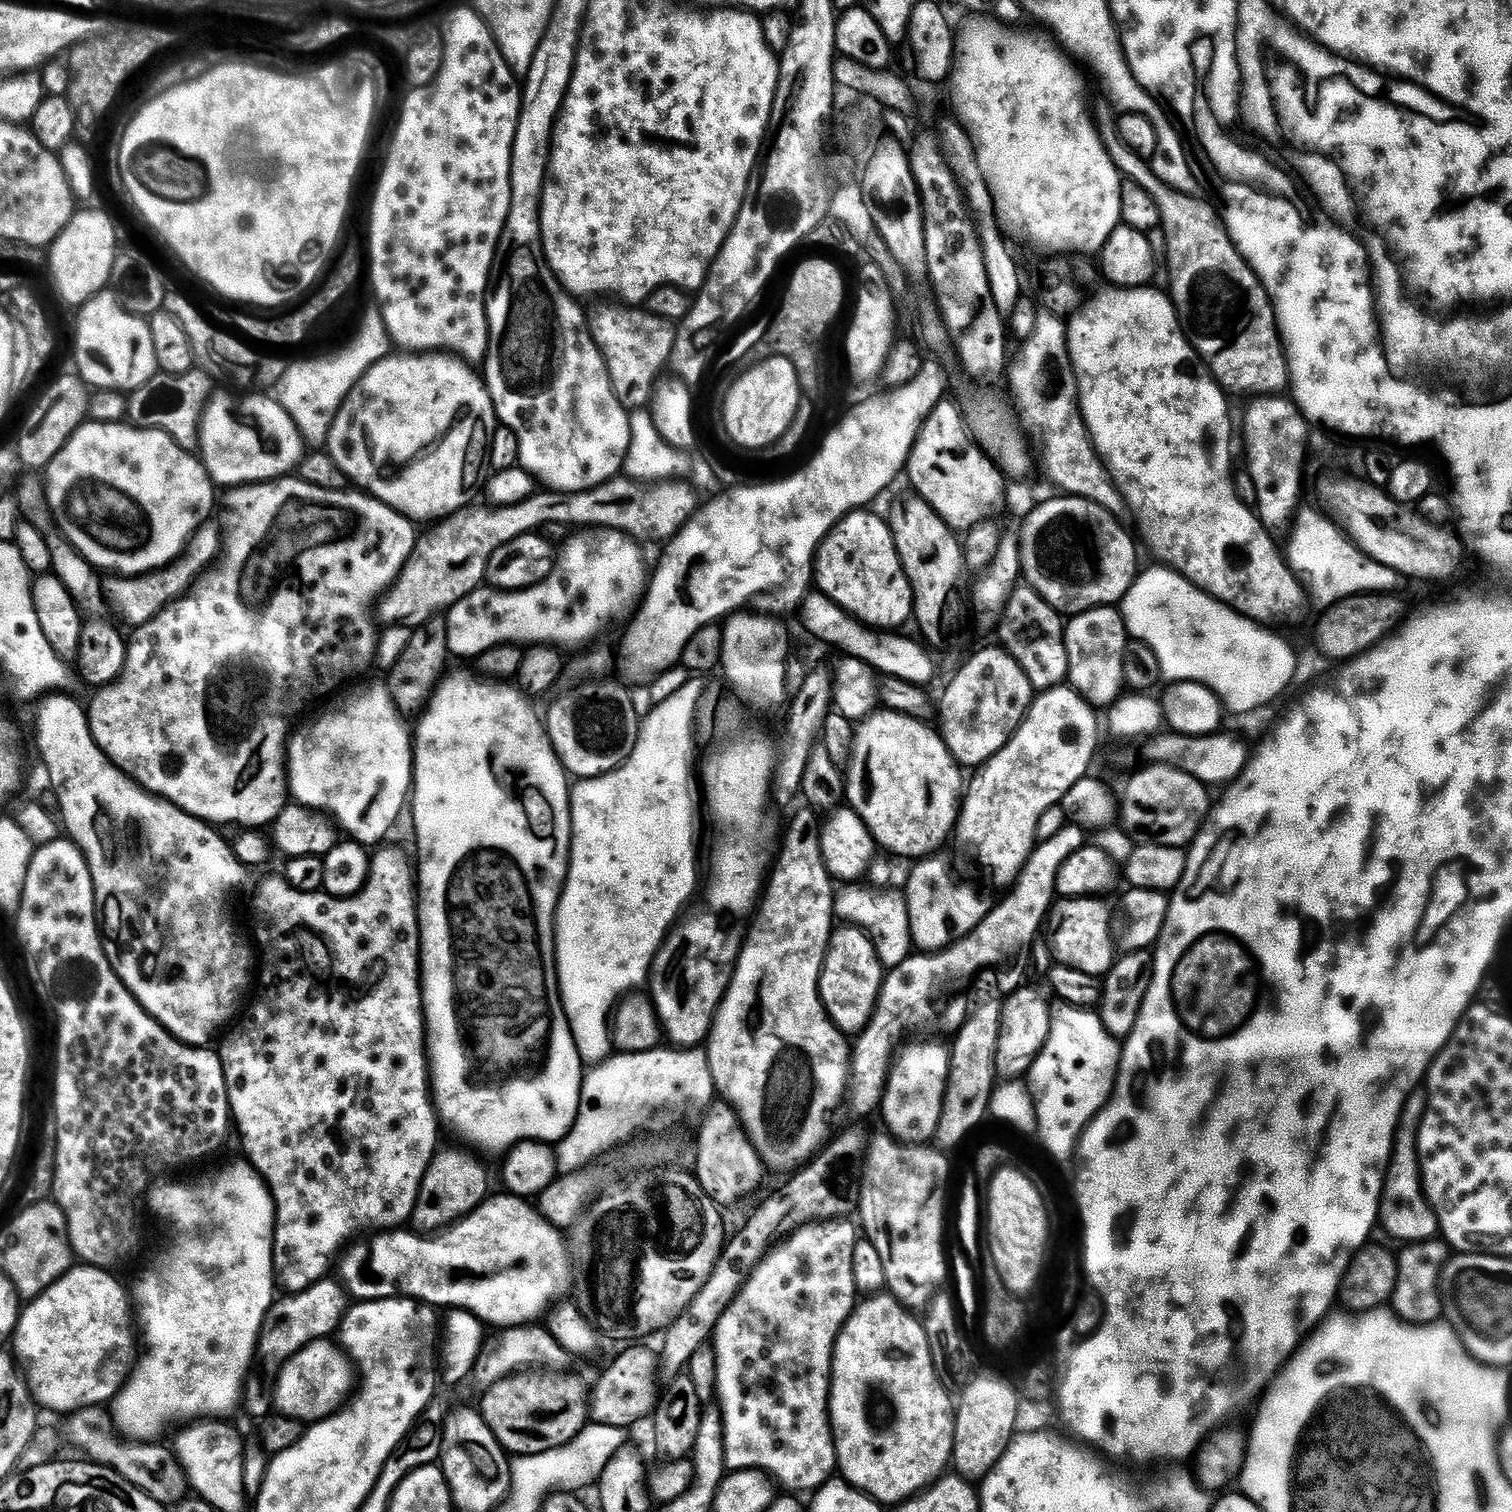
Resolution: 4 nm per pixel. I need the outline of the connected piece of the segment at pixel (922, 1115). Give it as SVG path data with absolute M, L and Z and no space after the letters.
M920 1044L899 1055L888 1077L888 1086L884 1089L882 1113L888 1123L887 1131L904 1146L924 1146L935 1137L939 1116L943 1110L944 1092L947 1089L949 1049L938 1044Z

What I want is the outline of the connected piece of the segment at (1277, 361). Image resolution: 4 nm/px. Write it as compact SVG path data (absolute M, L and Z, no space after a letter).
M1115 134L1104 136L1114 166L1121 177L1137 183L1154 200L1160 211L1160 224L1165 232L1167 248L1168 284L1172 287L1170 299L1180 319L1180 329L1184 337L1196 351L1213 380L1225 393L1247 398L1275 397L1289 387L1288 357L1284 354L1284 342L1280 339L1280 327L1276 325L1276 311L1272 299L1264 288L1264 283L1256 277L1256 272L1244 261L1244 255L1228 237L1221 213L1211 203L1207 204L1196 194L1179 192L1153 174L1149 161L1142 160L1129 150Z

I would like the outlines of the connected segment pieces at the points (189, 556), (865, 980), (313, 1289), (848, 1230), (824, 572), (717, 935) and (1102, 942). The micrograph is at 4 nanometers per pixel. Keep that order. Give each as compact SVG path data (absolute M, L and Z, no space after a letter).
M205 522L197 528L184 547L184 551L172 561L151 572L145 572L139 576L125 576L112 574L108 581L102 584L102 596L108 604L131 626L139 626L150 622L155 616L175 600L179 600L191 589L192 585L212 567L214 561L222 551L222 532L212 522Z
M840 926L833 931L828 953L824 955L824 971L820 973L820 1000L841 1032L859 1034L868 1027L876 1013L885 975L886 969L880 963L872 939L860 928Z
M332 1278L320 1280L304 1292L288 1294L283 1298L285 1300L277 1299L269 1308L264 1327L260 1330L258 1360L273 1370L293 1360L307 1344L329 1339L344 1323L344 1316L350 1307L350 1296L345 1285L335 1284Z
M837 1218L831 1222L814 1222L809 1226L802 1226L790 1240L786 1241L784 1245L773 1247L768 1255L761 1260L759 1267L752 1272L752 1275L744 1283L739 1295L736 1296L732 1304L724 1313L722 1318L716 1324L714 1333L714 1347L716 1349L716 1361L718 1362L718 1382L716 1383L716 1393L718 1395L718 1405L724 1414L724 1449L726 1450L725 1465L732 1470L743 1470L745 1468L755 1468L763 1470L771 1474L781 1485L785 1484L785 1489L796 1490L792 1488L801 1488L802 1491L811 1493L813 1490L820 1488L827 1484L829 1480L833 1479L834 1473L837 1471L838 1465L836 1462L836 1442L832 1434L832 1425L830 1423L830 1393L832 1390L832 1356L836 1352L836 1340L840 1336L840 1331L844 1328L845 1322L852 1316L852 1310L858 1303L858 1293L856 1290L856 1283L854 1282L854 1246L858 1239L858 1228L855 1223L848 1218Z
M857 510L848 513L832 527L828 537L816 549L816 567L814 569L815 587L851 614L863 625L873 630L900 630L907 620L914 616L912 587L904 573L892 530L887 519L882 515L875 516L872 510Z
M692 916L677 923L663 948L652 962L651 999L656 1005L663 1031L681 1049L694 1048L707 1041L712 1021L728 993L728 983L740 950L742 940L735 936L716 916Z
M1060 898L1053 903L1051 913L1046 921L1047 927L1052 927L1052 952L1056 955L1055 963L1065 968L1074 968L1077 972L1093 978L1103 978L1112 969L1114 955L1114 924L1108 913L1105 901L1100 898Z

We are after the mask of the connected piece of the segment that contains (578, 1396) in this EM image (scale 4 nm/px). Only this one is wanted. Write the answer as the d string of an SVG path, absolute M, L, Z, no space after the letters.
M520 1370L513 1375L493 1383L485 1394L484 1401L478 1404L486 1426L498 1438L498 1442L509 1454L519 1456L540 1455L556 1447L562 1447L575 1439L590 1420L590 1388L584 1385L580 1376L571 1376L571 1371Z

